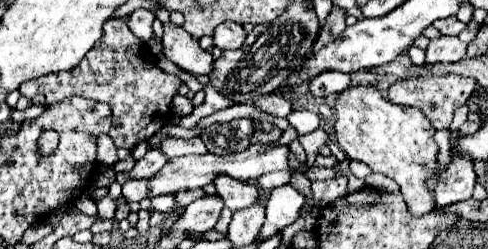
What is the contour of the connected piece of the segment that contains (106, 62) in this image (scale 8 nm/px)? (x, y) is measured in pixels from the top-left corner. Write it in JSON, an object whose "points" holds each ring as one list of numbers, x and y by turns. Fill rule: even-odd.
{"points":[[108,19,102,39,90,53,86,53,78,67,62,73,50,73,34,81,24,81,20,85,20,93,32,99,32,103,42,103,46,107,74,95,108,103,112,109,112,127,108,135,117,148,134,149,136,143,146,141,160,131,170,115,172,97,180,85,182,81,178,77,156,67,154,55,128,29,126,19]]}

